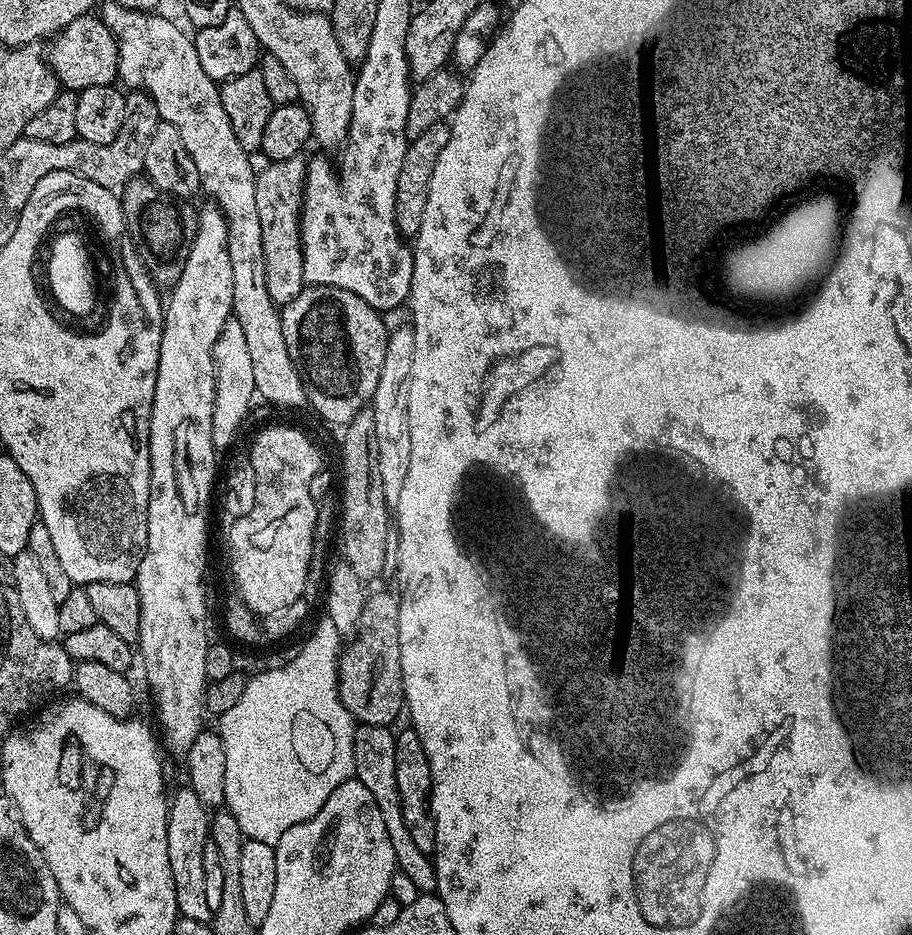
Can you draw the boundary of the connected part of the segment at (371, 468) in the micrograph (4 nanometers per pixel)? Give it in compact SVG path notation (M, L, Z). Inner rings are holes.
M366 406L358 414L354 414L354 418L343 425L344 441L340 444L340 544L344 547L343 561L348 563L350 568L354 570L354 574L358 574L358 578L365 582L376 580L384 572L384 563L390 560L390 544L388 548L388 528L390 532L390 506L386 502L386 494L382 494L382 477L378 471L378 441L376 428L374 427L374 414L371 407Z

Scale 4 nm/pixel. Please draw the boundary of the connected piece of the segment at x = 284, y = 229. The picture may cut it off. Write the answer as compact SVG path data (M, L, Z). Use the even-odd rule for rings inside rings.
M303 155L260 168L254 190L262 226L262 254L266 258L266 290L278 306L289 304L306 287L300 249L300 211L304 208L304 178L308 165Z

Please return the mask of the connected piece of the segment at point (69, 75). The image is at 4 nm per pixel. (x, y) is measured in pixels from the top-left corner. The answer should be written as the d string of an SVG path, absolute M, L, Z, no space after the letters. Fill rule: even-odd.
M89 14L82 18L74 18L74 22L70 22L70 26L66 26L61 32L51 37L51 44L52 49L47 49L46 59L52 65L52 73L55 74L56 79L65 89L78 93L90 86L106 86L107 84L117 83L119 48L116 45L116 34L101 22L99 15Z

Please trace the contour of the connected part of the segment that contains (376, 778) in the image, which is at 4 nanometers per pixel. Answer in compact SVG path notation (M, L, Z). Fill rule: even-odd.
M360 724L354 734L354 776L374 794L374 802L378 810L382 810L382 822L386 822L386 834L390 834L390 846L394 846L396 867L402 874L414 882L420 894L436 892L436 866L429 853L418 850L410 838L410 830L406 830L406 822L402 822L402 802L398 798L398 782L394 778L394 742L393 729L388 726L370 726Z

